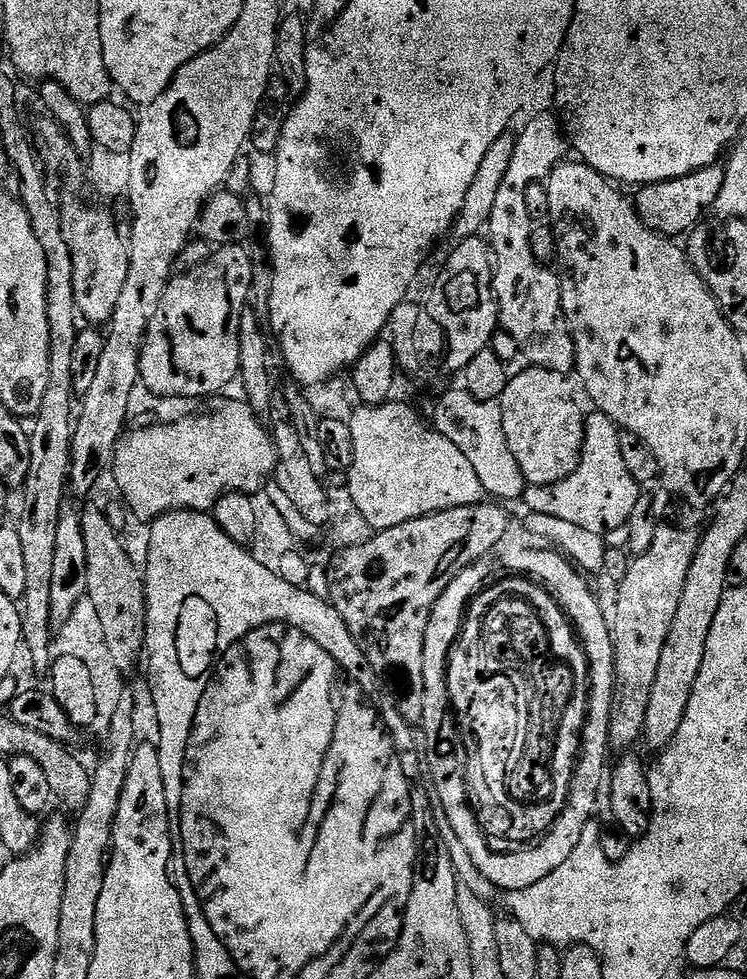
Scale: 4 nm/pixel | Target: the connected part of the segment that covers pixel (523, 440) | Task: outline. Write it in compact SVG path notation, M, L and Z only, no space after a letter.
M528 366L525 369L525 372L520 372L517 376L515 373L509 379L504 395L499 401L499 406L504 411L506 438L529 485L557 484L570 478L578 470L581 457L584 455L586 412L580 409L580 404L576 401L576 392L568 381L571 379L565 373L551 372L535 366Z

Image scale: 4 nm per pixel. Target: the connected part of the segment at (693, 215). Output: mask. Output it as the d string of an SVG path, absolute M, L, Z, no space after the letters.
M704 168L701 172L692 172L689 176L667 180L661 184L650 184L639 189L640 197L635 197L634 203L644 224L648 228L653 228L661 236L669 238L680 238L683 232L688 232L704 215L715 209L716 199L722 194L725 185L725 173L716 172L712 168Z

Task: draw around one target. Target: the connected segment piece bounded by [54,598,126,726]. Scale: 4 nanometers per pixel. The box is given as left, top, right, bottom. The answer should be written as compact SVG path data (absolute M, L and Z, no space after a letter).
M83 599L74 606L74 612L67 623L61 625L54 640L55 647L61 656L73 656L90 670L90 678L94 678L94 703L98 705L96 724L106 726L118 714L118 706L126 698L124 692L125 673L114 666L114 658L110 658L110 646L106 646L106 634L102 626L102 618L98 618L98 610L94 610L94 602Z

